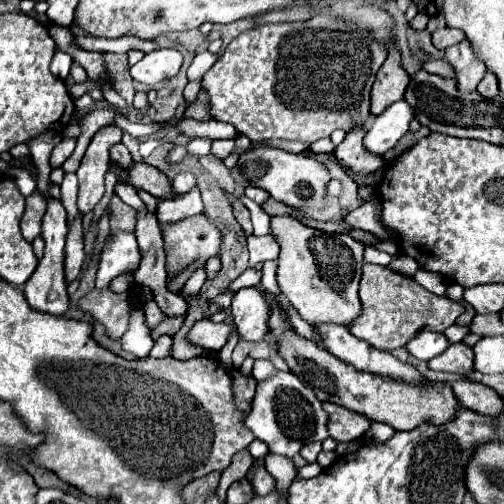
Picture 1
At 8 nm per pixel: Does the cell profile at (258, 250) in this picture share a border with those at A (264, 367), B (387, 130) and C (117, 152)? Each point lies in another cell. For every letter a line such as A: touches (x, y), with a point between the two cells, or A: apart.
A: apart
B: apart
C: apart

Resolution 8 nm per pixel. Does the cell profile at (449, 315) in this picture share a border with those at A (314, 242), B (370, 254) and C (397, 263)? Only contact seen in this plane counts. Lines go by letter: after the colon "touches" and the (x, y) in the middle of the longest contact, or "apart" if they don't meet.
A: touches (359, 297)
B: touches (376, 263)
C: touches (399, 273)

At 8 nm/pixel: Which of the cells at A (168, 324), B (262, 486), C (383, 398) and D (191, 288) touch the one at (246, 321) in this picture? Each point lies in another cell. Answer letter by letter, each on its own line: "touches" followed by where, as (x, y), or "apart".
A: apart
B: apart
C: touches (268, 308)
D: apart

